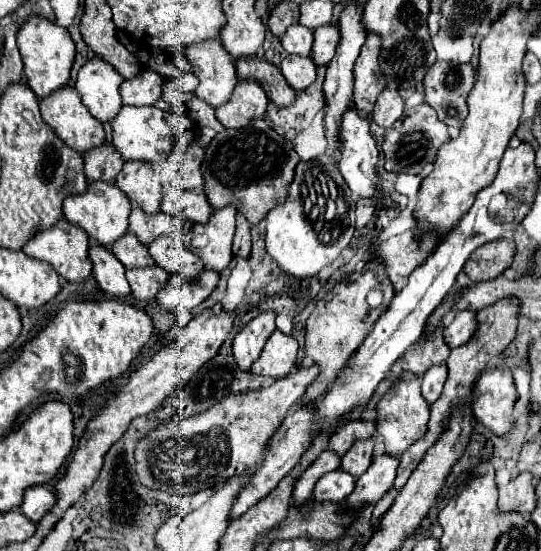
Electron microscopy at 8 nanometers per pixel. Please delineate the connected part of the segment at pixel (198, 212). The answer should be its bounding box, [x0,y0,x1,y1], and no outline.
[161,186,211,222]

